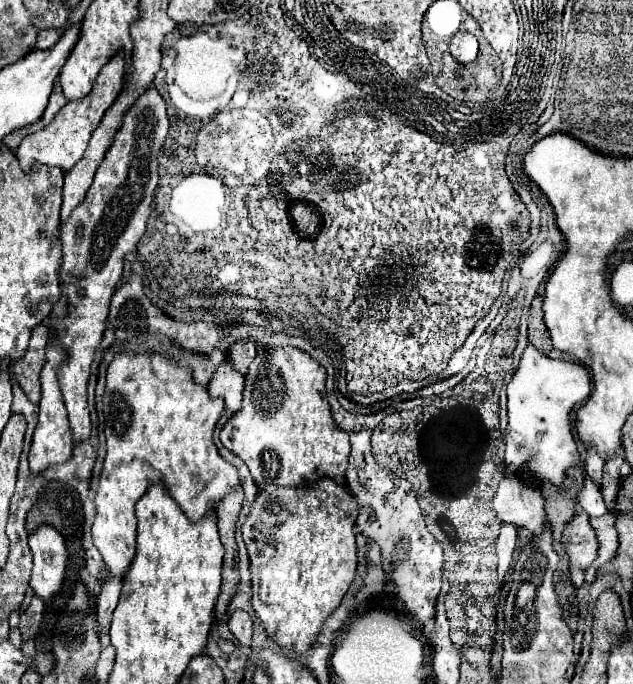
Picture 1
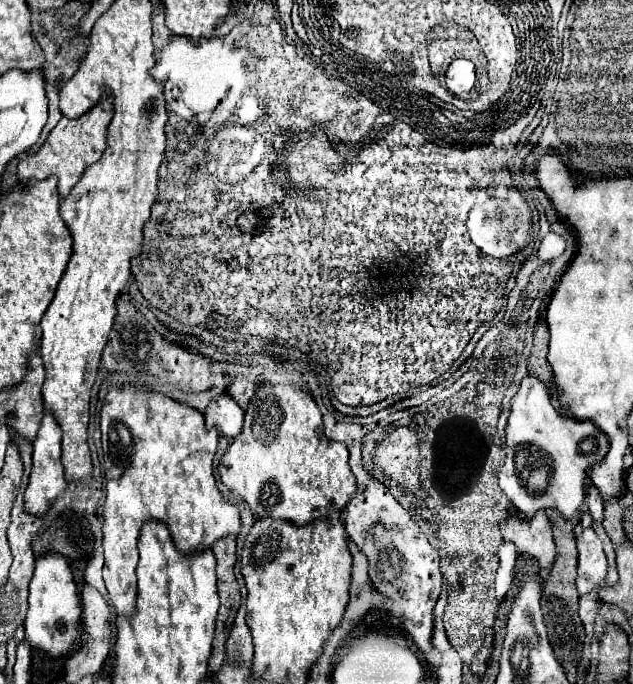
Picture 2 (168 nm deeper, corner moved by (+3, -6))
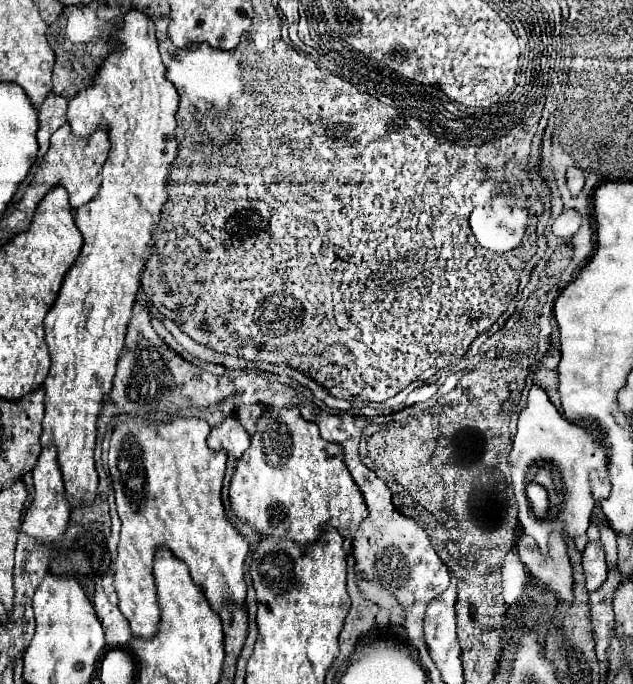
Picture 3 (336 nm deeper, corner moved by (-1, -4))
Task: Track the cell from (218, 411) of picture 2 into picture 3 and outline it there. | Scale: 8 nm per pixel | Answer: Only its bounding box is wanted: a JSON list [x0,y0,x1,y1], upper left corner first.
[207,415,249,461]

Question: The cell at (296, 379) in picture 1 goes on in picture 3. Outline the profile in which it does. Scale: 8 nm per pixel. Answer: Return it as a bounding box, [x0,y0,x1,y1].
[231,407,367,547]

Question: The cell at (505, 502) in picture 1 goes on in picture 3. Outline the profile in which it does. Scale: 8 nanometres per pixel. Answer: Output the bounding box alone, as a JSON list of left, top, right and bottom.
[517,533,573,603]

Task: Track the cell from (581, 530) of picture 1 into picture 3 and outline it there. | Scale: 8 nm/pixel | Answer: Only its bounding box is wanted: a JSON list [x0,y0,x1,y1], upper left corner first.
[583,543,607,591]

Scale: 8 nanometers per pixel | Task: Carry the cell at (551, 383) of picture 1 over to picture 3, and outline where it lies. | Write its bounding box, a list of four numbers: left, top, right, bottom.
[509,385,607,555]

